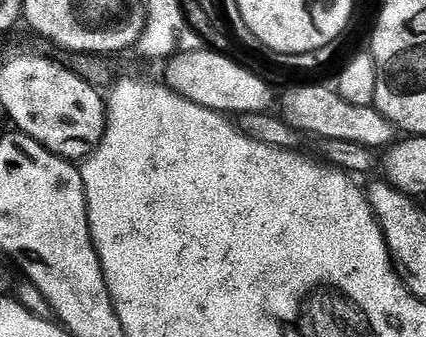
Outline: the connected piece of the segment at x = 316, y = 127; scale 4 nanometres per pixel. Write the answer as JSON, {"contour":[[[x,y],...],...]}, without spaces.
{"contour":[[[301,85],[298,89],[289,89],[280,94],[279,116],[290,130],[302,129],[305,133],[314,133],[314,138],[347,139],[347,143],[359,143],[370,151],[381,151],[394,144],[395,127],[373,105],[355,107],[347,103],[337,93],[336,88],[325,85]]]}

